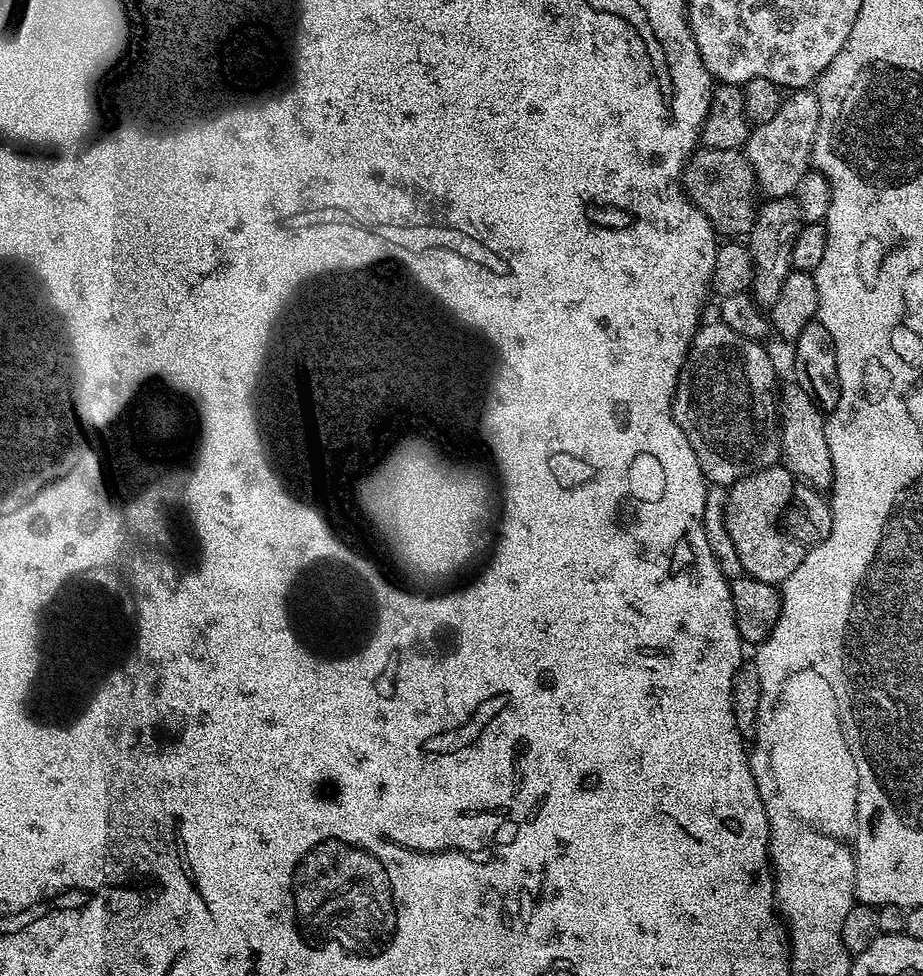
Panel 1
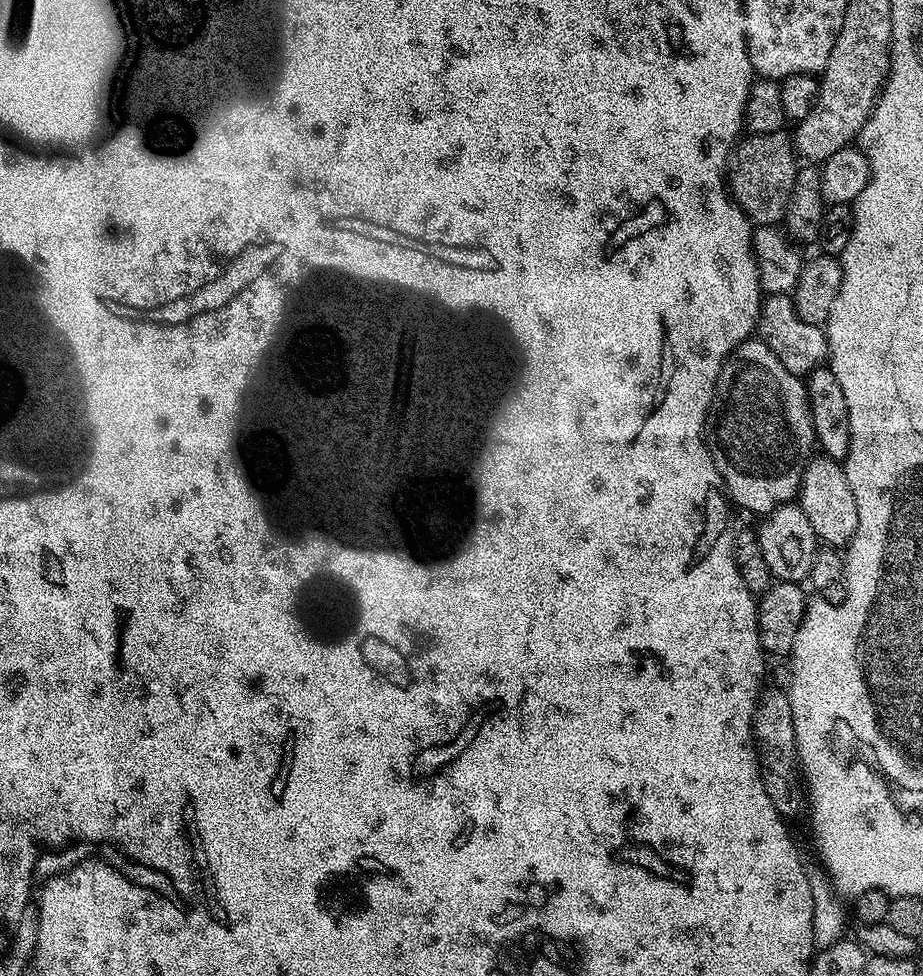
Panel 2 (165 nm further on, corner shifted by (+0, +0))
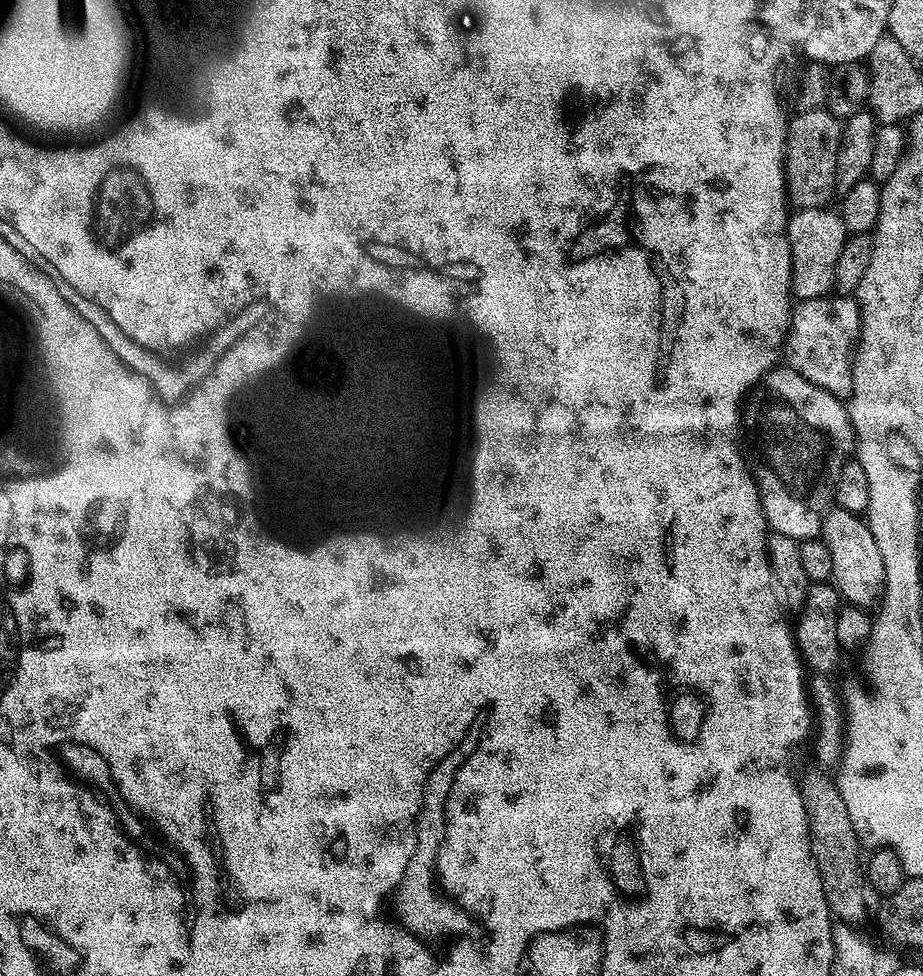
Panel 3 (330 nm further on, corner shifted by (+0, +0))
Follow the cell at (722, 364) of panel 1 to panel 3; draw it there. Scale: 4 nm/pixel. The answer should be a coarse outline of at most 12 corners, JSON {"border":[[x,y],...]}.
{"border":[[777,366],[742,408],[769,529],[817,539],[856,432]]}

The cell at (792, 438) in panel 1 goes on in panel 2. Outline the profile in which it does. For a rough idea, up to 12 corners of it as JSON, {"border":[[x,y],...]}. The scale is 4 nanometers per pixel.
{"border":[[813,455],[798,503],[817,541],[840,550],[858,530],[841,461]]}

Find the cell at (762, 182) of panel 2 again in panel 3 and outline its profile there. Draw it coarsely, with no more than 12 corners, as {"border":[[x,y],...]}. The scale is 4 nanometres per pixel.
{"border":[[797,111],[784,146],[786,200],[823,208],[837,195],[842,124]]}

